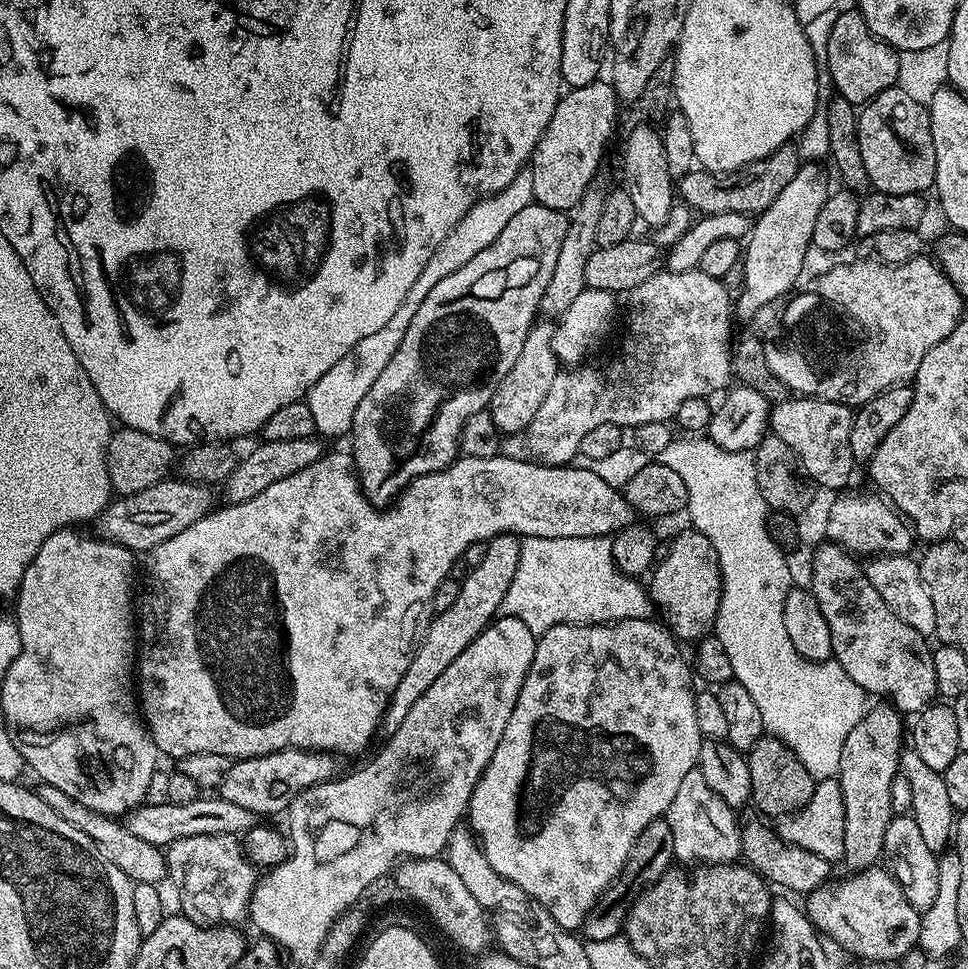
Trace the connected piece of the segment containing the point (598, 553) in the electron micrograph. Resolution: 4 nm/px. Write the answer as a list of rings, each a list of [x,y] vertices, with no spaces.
[[[526,536],[520,542],[520,561],[518,562],[518,570],[514,570],[514,582],[510,582],[510,590],[506,590],[506,598],[504,599],[503,615],[513,616],[522,622],[526,622],[526,626],[530,626],[530,630],[537,638],[546,630],[550,630],[555,624],[611,624],[618,620],[646,620],[653,615],[654,605],[651,595],[640,585],[639,579],[627,576],[620,570],[620,567],[614,562],[614,554],[612,553],[612,542],[609,537],[595,536],[594,538],[538,538],[537,536]]]

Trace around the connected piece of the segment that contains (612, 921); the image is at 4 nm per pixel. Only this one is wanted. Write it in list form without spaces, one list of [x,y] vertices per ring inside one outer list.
[[[661,818],[650,822],[650,826],[646,826],[646,830],[642,830],[642,834],[638,834],[638,842],[634,842],[620,875],[600,895],[599,900],[590,910],[590,914],[584,919],[583,939],[602,942],[606,938],[621,935],[624,931],[624,920],[628,917],[628,909],[632,907],[640,894],[652,887],[652,883],[658,878],[662,878],[662,874],[673,867],[673,864],[674,838],[670,834],[667,819]]]

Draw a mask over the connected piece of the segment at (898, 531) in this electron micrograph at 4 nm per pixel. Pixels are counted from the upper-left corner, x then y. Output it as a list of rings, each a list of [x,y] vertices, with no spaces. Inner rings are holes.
[[[852,491],[837,495],[840,497],[829,506],[828,517],[824,520],[824,532],[828,535],[825,537],[847,552],[859,554],[861,557],[868,556],[864,558],[872,558],[877,554],[911,553],[914,532],[909,521],[905,520],[885,497],[871,491]]]

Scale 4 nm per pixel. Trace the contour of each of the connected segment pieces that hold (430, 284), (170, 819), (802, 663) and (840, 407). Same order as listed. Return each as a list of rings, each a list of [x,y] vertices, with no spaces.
[[[525,166],[516,175],[514,182],[510,182],[510,186],[498,190],[492,196],[484,196],[460,219],[458,226],[454,226],[454,230],[450,230],[450,234],[446,234],[446,238],[442,238],[438,250],[434,250],[434,254],[430,254],[430,262],[426,262],[426,266],[422,268],[422,274],[418,274],[417,281],[414,282],[414,286],[410,286],[406,298],[402,298],[398,310],[394,310],[390,322],[386,322],[386,326],[382,326],[382,330],[377,330],[375,334],[362,338],[362,342],[358,342],[358,346],[354,346],[354,350],[350,350],[350,354],[338,358],[338,362],[334,362],[334,366],[330,366],[330,370],[326,370],[326,374],[322,374],[322,378],[318,378],[318,382],[314,382],[314,386],[307,394],[306,403],[310,406],[314,426],[321,437],[347,437],[351,433],[354,412],[358,410],[358,404],[362,402],[362,398],[366,398],[370,386],[374,386],[378,374],[382,374],[382,370],[386,370],[386,362],[390,362],[390,358],[394,358],[394,350],[398,350],[398,346],[402,346],[406,326],[410,326],[414,314],[418,314],[418,306],[422,306],[426,294],[430,294],[430,290],[434,290],[434,286],[438,286],[438,282],[442,282],[442,278],[446,278],[446,274],[454,274],[454,270],[462,270],[462,266],[466,266],[466,262],[470,262],[470,258],[474,258],[474,254],[486,250],[486,246],[490,246],[490,242],[494,242],[494,238],[498,238],[498,234],[502,234],[502,230],[506,230],[510,218],[514,218],[514,214],[518,214],[518,210],[522,210],[532,203],[534,203],[534,178],[531,167]]]
[[[201,794],[194,802],[182,802],[181,804],[145,802],[128,813],[126,823],[130,834],[163,849],[173,844],[178,838],[192,838],[194,834],[226,834],[239,837],[258,823],[258,817],[235,802],[226,802],[226,798],[218,794]]]
[[[673,438],[670,446],[662,450],[658,460],[659,463],[670,466],[670,470],[675,470],[682,477],[682,482],[686,482],[686,516],[692,519],[691,527],[695,531],[710,538],[718,554],[722,590],[714,634],[730,658],[734,679],[746,686],[750,698],[754,698],[754,706],[758,706],[758,714],[762,714],[762,726],[767,735],[785,743],[802,762],[802,766],[812,773],[815,781],[835,777],[840,771],[846,734],[858,726],[866,711],[866,694],[862,686],[858,686],[858,682],[854,682],[854,678],[850,678],[850,674],[846,674],[846,670],[842,670],[834,658],[819,662],[803,660],[794,646],[790,646],[790,637],[782,622],[782,606],[794,580],[788,569],[788,560],[784,557],[787,556],[785,549],[779,548],[766,530],[770,509],[758,490],[753,453],[722,450],[707,438]]]
[[[789,398],[773,403],[770,408],[770,432],[771,435],[782,438],[786,446],[790,446],[797,465],[813,485],[821,484],[824,488],[844,490],[849,487],[848,479],[851,478],[854,467],[850,450],[854,412],[847,404],[839,404],[829,398],[820,399]]]

